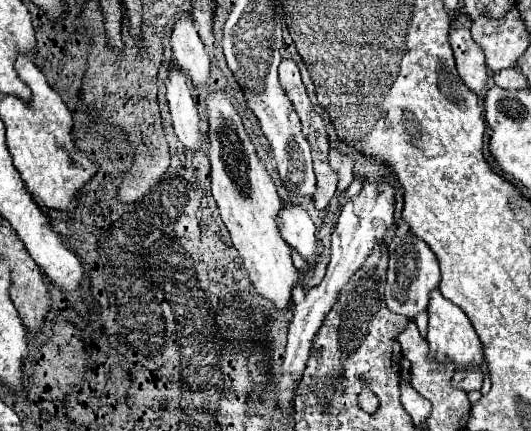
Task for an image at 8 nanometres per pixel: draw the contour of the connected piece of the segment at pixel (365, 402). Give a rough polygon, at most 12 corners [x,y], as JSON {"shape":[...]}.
{"shape":[[364,387],[358,397],[360,407],[374,413],[379,400]]}

